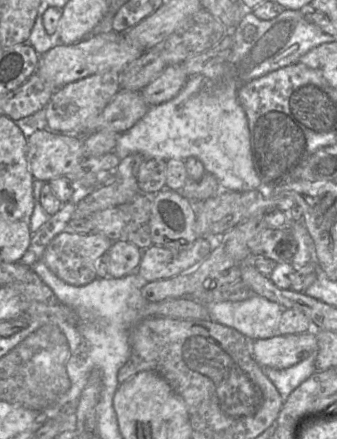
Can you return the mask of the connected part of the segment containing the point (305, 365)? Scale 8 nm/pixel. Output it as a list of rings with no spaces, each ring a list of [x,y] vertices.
[[[316,353],[286,369],[262,367],[263,373],[277,388],[283,402],[291,392],[308,379],[315,370]]]

